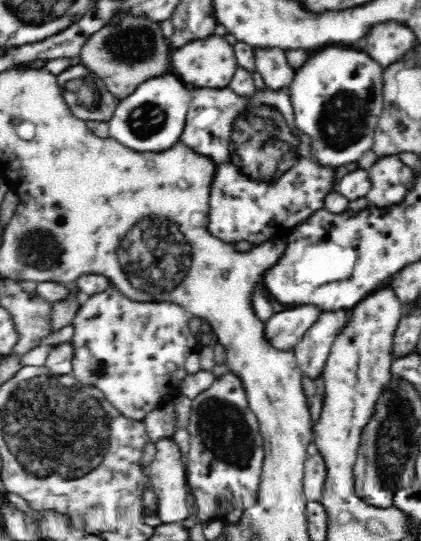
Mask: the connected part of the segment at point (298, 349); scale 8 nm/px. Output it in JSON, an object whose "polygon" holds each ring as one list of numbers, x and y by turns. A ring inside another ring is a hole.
{"polygon":[[350,309,322,312,318,321,306,331,292,349,302,375,314,379,322,375,336,336,349,322]]}

